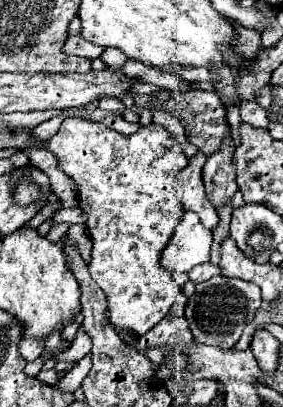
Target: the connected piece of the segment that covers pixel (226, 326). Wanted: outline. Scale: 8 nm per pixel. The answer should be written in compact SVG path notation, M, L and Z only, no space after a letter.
M220 274L206 282L196 284L196 290L188 298L188 306L186 306L186 318L194 340L200 344L220 346L222 350L230 350L242 336L244 326L252 322L256 310L260 308L260 302L262 302L260 288L240 278L224 278Z

